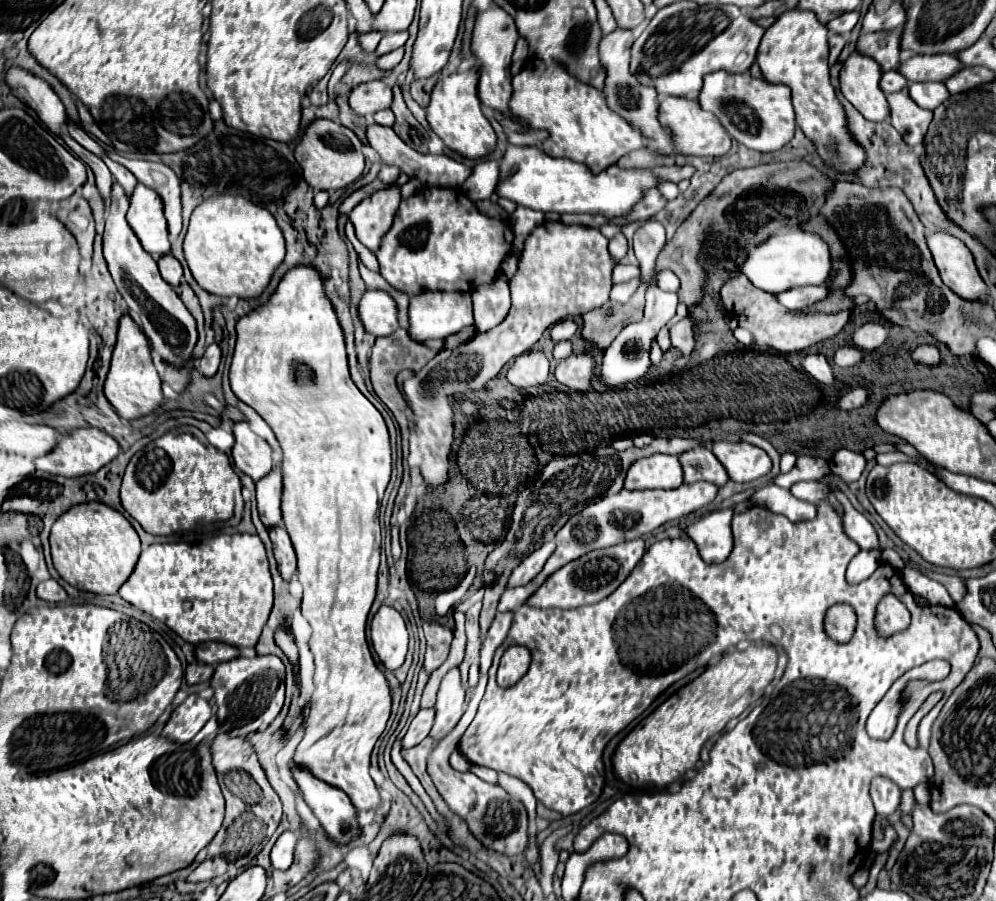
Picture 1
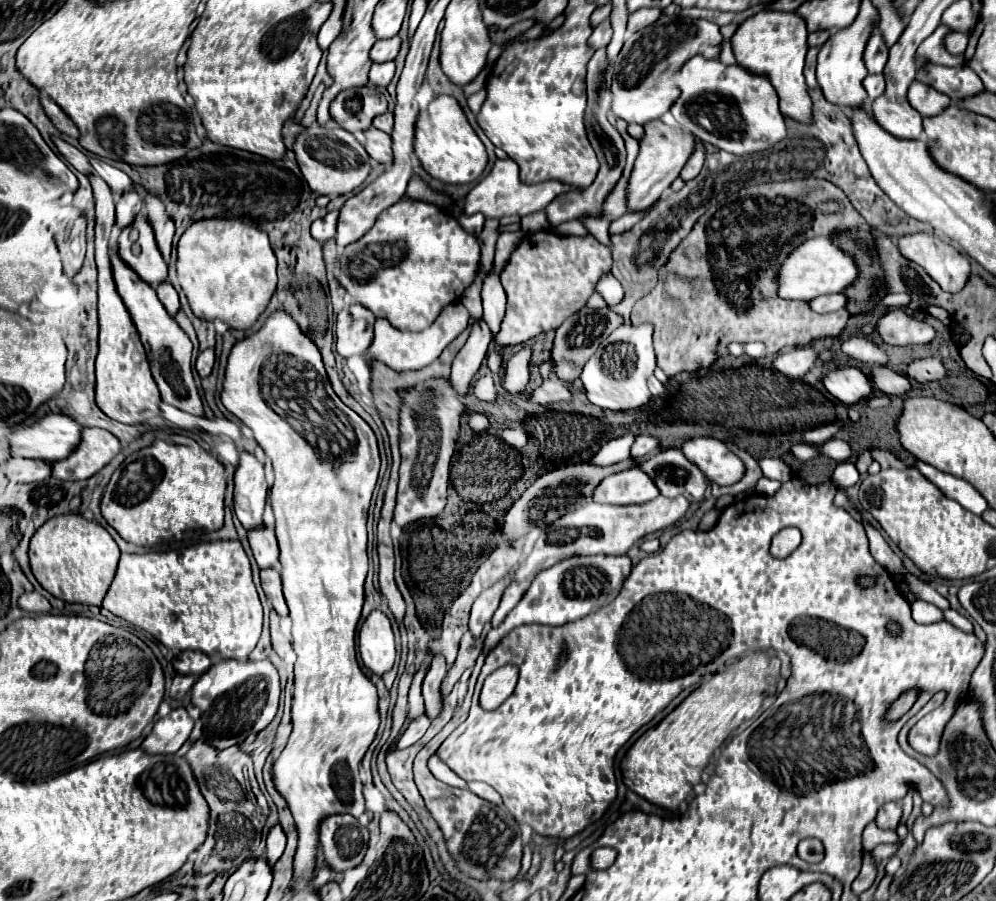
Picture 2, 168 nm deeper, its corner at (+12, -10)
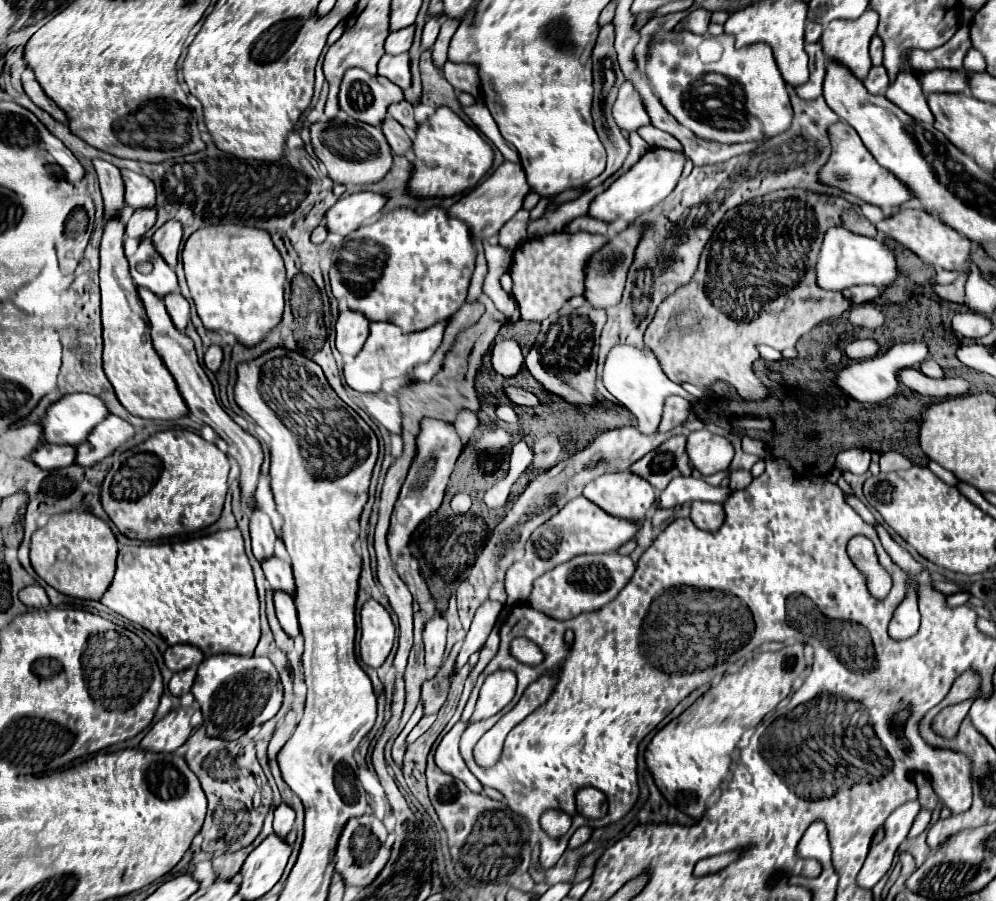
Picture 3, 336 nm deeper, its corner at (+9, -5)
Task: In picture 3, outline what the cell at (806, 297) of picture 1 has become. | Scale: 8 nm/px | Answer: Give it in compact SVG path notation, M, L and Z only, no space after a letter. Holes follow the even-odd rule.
M854 286L844 290L844 294L854 302L854 304L866 304L866 302L874 302L882 290L876 286Z

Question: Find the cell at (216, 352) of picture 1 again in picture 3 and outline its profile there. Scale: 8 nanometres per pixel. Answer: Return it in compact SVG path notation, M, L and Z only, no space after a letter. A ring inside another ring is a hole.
M210 346L206 350L206 354L204 354L204 362L206 362L206 366L212 372L218 372L218 368L222 364L222 350L220 350L220 346Z

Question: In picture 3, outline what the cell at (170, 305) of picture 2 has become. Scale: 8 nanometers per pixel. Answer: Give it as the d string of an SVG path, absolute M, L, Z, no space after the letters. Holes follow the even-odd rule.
M174 294L174 296L166 296L164 300L166 304L166 310L174 322L174 326L184 332L188 320L190 320L190 306L188 306L188 300L182 296L182 294Z

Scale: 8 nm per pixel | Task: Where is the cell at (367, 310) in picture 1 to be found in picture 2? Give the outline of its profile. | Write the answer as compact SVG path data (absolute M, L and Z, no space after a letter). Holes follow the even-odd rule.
M355 303L345 307L337 315L337 325L335 325L337 353L341 357L363 355L373 343L373 325L375 325L375 315L363 305Z

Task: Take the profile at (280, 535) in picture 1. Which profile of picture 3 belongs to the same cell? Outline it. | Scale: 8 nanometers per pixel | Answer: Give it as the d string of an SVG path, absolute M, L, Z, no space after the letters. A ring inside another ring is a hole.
M274 592L274 604L276 604L276 616L278 616L278 622L282 624L282 630L290 638L300 636L300 624L298 624L296 604L292 596L286 596L284 592Z

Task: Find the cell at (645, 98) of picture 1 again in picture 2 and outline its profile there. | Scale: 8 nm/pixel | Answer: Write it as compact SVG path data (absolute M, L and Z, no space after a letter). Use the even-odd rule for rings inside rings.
M605 19L603 23L599 23L599 25L593 29L593 35L589 37L589 45L591 45L591 49L607 47L607 45L611 43L611 37L613 37L611 21L609 21L609 19Z

